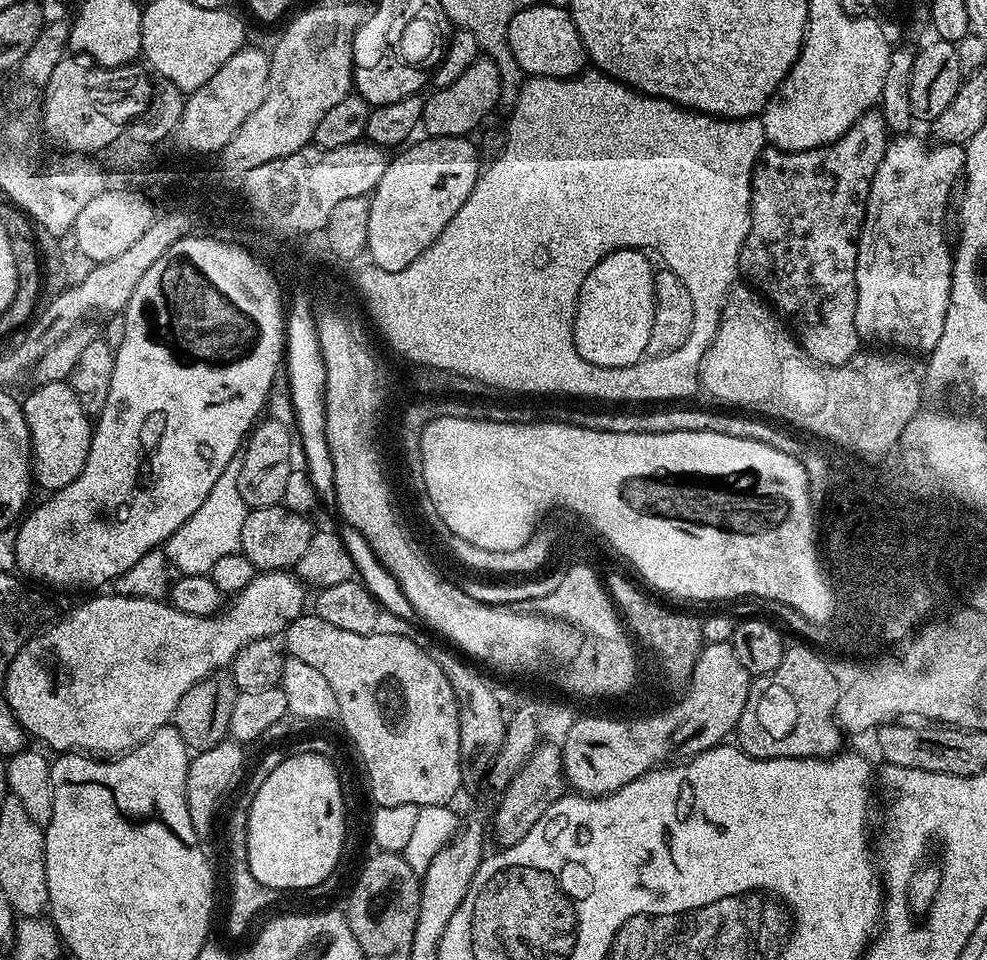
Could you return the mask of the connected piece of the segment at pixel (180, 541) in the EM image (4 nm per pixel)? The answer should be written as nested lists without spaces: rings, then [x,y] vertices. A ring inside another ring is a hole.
[[[239,458],[232,460],[222,470],[218,482],[214,482],[214,490],[206,494],[206,502],[190,514],[190,518],[163,545],[166,560],[177,573],[186,576],[206,576],[211,573],[214,562],[225,554],[240,551],[242,538],[242,522],[246,522],[250,509],[242,502],[242,494],[238,490],[238,474],[242,470]]]

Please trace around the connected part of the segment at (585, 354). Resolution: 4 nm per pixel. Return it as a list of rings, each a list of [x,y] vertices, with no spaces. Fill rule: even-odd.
[[[621,248],[619,252],[611,252],[594,270],[586,274],[580,287],[574,318],[574,346],[578,354],[586,362],[594,366],[607,368],[625,368],[645,359],[646,344],[649,341],[651,323],[655,312],[654,267],[647,260],[643,251],[634,248]]]

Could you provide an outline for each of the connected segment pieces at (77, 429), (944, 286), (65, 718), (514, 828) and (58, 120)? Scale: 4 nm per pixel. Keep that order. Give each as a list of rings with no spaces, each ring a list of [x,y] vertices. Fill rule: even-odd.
[[[52,380],[49,384],[40,384],[28,397],[23,397],[22,407],[24,417],[32,439],[32,478],[37,485],[45,488],[45,493],[51,494],[70,486],[78,474],[82,474],[82,466],[86,466],[86,454],[90,454],[93,421],[82,410],[82,402],[74,394],[71,383]]]
[[[900,134],[889,143],[872,179],[864,221],[860,227],[860,238],[856,241],[856,313],[854,314],[856,333],[860,335],[861,341],[877,340],[880,343],[877,345],[891,346],[908,354],[932,352],[934,346],[938,346],[938,338],[942,338],[942,325],[946,323],[946,310],[950,306],[950,282],[952,281],[952,252],[949,241],[948,244],[944,241],[944,215],[948,212],[948,195],[956,184],[956,176],[958,184],[958,177],[964,170],[964,148],[961,145],[929,143],[927,139],[925,140],[919,140],[916,134]]]
[[[285,570],[282,572],[260,572],[250,582],[250,586],[246,586],[246,590],[242,590],[239,594],[237,594],[237,596],[234,597],[231,603],[229,603],[232,604],[229,606],[229,608],[227,605],[227,607],[225,607],[223,611],[214,616],[191,616],[190,614],[186,614],[182,610],[178,610],[177,608],[172,607],[171,603],[165,602],[163,599],[128,597],[115,594],[108,594],[108,596],[100,596],[104,594],[93,595],[96,596],[93,598],[93,600],[88,600],[85,602],[85,604],[80,604],[77,606],[77,608],[70,609],[69,612],[66,613],[65,616],[62,617],[61,620],[53,626],[53,628],[46,629],[47,627],[45,627],[43,631],[41,631],[39,634],[33,635],[32,639],[24,645],[24,648],[20,651],[20,653],[16,655],[10,662],[10,666],[8,667],[8,673],[6,674],[6,678],[2,682],[2,694],[6,698],[6,702],[10,706],[10,710],[15,714],[17,722],[24,727],[25,733],[27,733],[27,735],[31,737],[31,739],[33,736],[34,739],[41,740],[41,742],[45,744],[45,746],[43,745],[45,749],[53,748],[53,753],[63,754],[66,752],[74,752],[77,750],[84,754],[100,754],[96,752],[112,752],[108,754],[123,754],[126,752],[131,752],[132,749],[136,748],[142,742],[146,742],[147,740],[149,740],[149,738],[151,738],[158,731],[159,728],[165,727],[165,725],[167,725],[169,721],[171,721],[173,717],[175,717],[178,702],[182,702],[182,694],[186,694],[186,690],[190,690],[198,682],[202,682],[206,679],[206,677],[211,676],[212,673],[227,669],[229,665],[231,665],[232,659],[235,658],[235,656],[238,654],[238,650],[242,650],[242,648],[245,647],[248,643],[252,643],[256,639],[269,639],[279,637],[281,633],[283,633],[284,629],[287,628],[293,620],[296,620],[298,617],[300,617],[300,615],[302,615],[302,613],[305,611],[304,590],[306,590],[305,585],[301,583],[301,581],[297,579],[297,577],[293,575],[291,571]]]
[[[544,742],[537,743],[530,758],[503,785],[501,792],[504,793],[496,804],[492,828],[490,824],[490,836],[491,839],[492,836],[496,839],[497,849],[509,848],[522,842],[522,838],[526,838],[526,834],[530,834],[530,829],[538,823],[538,818],[542,818],[542,814],[546,814],[546,810],[550,810],[550,806],[554,806],[554,802],[558,802],[565,795],[566,781],[560,748]]]
[[[77,54],[65,55],[56,64],[49,80],[43,87],[41,125],[43,133],[54,140],[64,140],[71,153],[95,155],[98,151],[114,143],[127,131],[137,117],[141,116],[149,106],[152,97],[153,81],[136,68],[137,65],[124,65],[120,68],[104,68],[93,62],[90,57]]]

